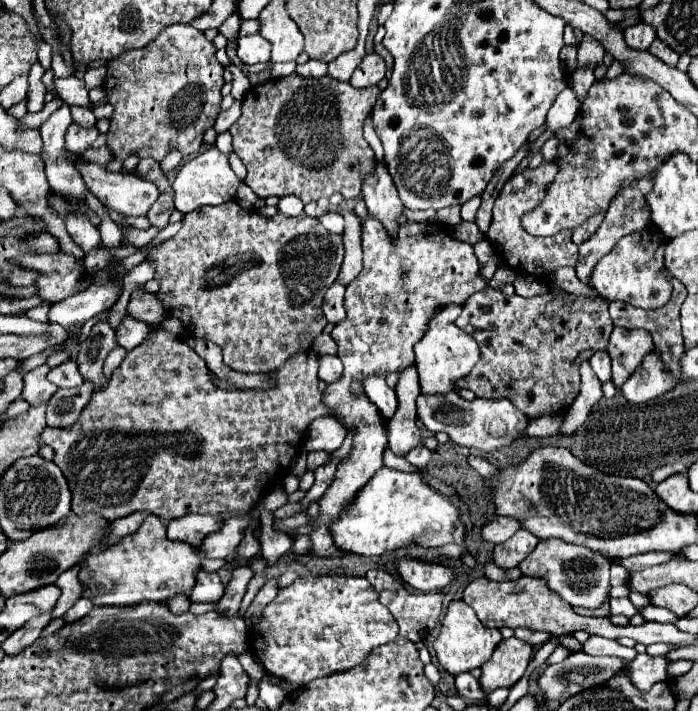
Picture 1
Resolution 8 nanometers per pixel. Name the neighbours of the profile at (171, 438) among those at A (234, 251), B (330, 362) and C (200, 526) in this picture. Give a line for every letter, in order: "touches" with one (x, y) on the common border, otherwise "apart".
A: touches (289, 358)
B: touches (317, 368)
C: touches (194, 513)

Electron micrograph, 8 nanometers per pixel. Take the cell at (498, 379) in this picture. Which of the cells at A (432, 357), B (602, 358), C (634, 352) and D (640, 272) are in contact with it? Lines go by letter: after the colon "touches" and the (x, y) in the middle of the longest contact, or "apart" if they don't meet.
A: touches (474, 340)
B: touches (596, 352)
C: touches (609, 337)
D: touches (601, 298)

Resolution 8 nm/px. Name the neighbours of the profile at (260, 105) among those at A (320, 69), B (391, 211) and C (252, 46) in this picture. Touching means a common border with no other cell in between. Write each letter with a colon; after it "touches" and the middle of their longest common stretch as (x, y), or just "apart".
A: touches (309, 77)
B: touches (364, 176)
C: apart

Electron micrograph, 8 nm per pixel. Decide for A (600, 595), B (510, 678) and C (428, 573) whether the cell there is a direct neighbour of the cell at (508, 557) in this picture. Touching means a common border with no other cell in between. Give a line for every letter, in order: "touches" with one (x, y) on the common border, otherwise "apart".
A: touches (529, 552)
B: apart
C: apart

